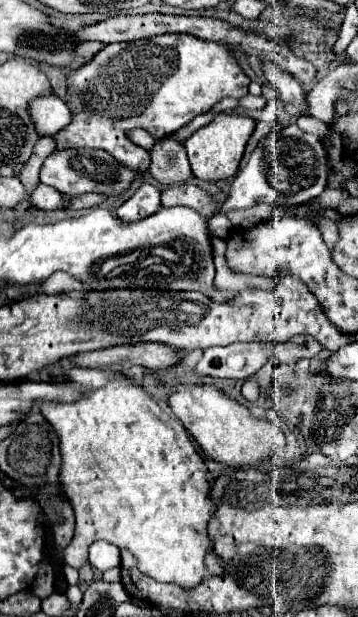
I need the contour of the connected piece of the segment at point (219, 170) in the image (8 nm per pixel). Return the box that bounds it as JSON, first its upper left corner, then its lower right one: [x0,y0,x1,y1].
[184,113,256,181]

